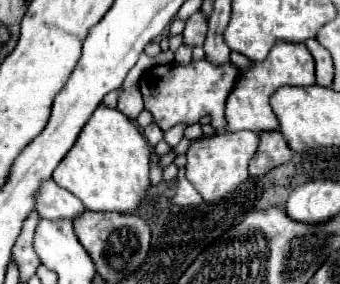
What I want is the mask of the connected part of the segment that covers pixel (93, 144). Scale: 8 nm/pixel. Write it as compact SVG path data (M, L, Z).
M102 103L84 125L76 145L72 145L64 161L54 169L52 179L76 195L90 211L132 213L144 201L150 187L148 161L148 143L138 127L124 113Z

